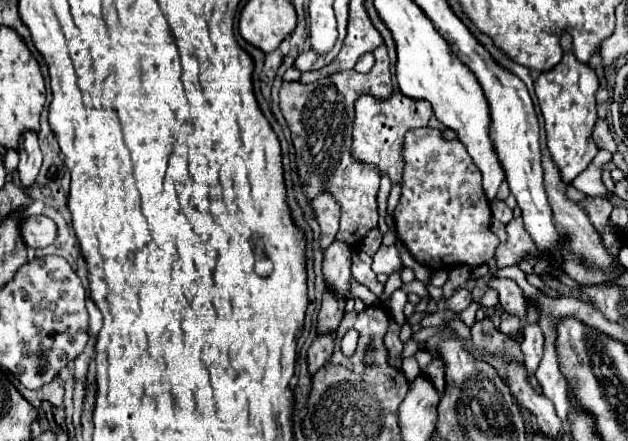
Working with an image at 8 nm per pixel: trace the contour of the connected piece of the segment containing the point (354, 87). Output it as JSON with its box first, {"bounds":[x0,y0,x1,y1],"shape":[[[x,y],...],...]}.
{"bounds":[279,45,393,247],"shape":[[[381,45],[373,51],[375,55],[375,65],[369,73],[357,73],[357,71],[341,71],[337,75],[329,75],[325,79],[319,79],[317,83],[309,83],[309,85],[301,85],[301,83],[283,83],[281,91],[279,91],[279,107],[281,113],[287,121],[287,127],[291,131],[291,139],[295,145],[295,153],[297,153],[297,175],[299,175],[299,183],[305,189],[305,197],[311,201],[315,199],[319,193],[329,193],[333,195],[333,199],[339,203],[341,207],[341,227],[335,235],[335,241],[347,243],[349,247],[359,247],[359,243],[363,241],[363,237],[371,231],[377,229],[379,223],[379,213],[377,213],[377,191],[379,191],[379,175],[373,175],[373,171],[369,171],[369,167],[361,167],[361,163],[357,163],[351,155],[349,155],[349,147],[351,147],[351,127],[353,127],[354,105],[360,95],[371,94],[377,99],[388,98],[393,92],[391,80],[390,60],[387,55],[387,47]]]}

